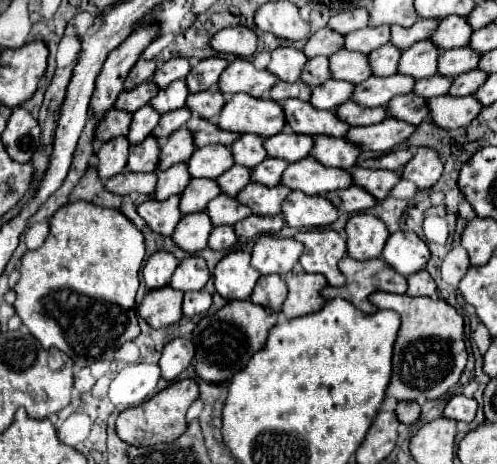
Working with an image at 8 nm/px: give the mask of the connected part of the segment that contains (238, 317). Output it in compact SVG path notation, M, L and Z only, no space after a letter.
M250 299L228 301L214 315L204 315L192 333L192 341L196 345L196 375L208 383L228 383L234 377L234 373L242 371L250 357L264 347L268 331L276 325L276 321L278 313L266 311L264 307L256 307Z

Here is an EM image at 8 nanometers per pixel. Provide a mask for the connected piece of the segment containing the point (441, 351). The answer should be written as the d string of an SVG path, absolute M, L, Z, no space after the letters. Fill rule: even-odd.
M384 291L370 295L370 303L374 303L378 309L398 311L402 317L402 327L394 345L394 371L388 395L396 397L398 401L438 399L446 395L448 389L458 383L468 357L464 339L460 339L464 333L464 321L458 311L436 297L410 297Z

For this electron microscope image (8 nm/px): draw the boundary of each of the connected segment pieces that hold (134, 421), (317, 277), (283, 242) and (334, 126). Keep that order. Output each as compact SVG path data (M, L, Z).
M182 379L172 383L170 387L162 389L156 393L152 399L148 399L144 405L126 409L118 415L116 419L116 433L122 441L134 447L144 447L144 445L154 445L154 443L164 443L178 439L186 431L186 411L192 405L192 401L198 397L198 383L194 379Z
M296 267L286 275L286 285L288 285L288 297L282 307L282 313L290 317L302 317L316 313L318 309L324 307L326 299L318 293L328 285L326 277L320 273L306 273L304 269Z
M262 235L252 249L252 267L260 275L278 273L286 275L302 255L302 243L296 239L280 239Z
M286 99L284 105L286 125L298 135L326 135L326 137L344 137L350 127L346 123L338 123L334 119L334 111L320 111L314 109L308 101L300 99Z

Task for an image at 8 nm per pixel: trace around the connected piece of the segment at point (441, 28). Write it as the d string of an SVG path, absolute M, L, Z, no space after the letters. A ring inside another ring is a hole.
M450 15L438 23L430 41L434 47L444 51L444 49L466 47L470 41L470 35L472 35L472 27L466 23L466 19L458 15Z

